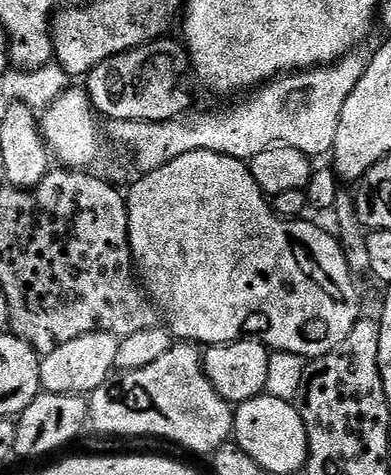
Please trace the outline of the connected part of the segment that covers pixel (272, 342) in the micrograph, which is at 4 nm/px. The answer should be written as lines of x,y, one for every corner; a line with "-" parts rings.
213,151
182,153
182,157
174,157
174,161
162,165
162,169
141,174
139,178
133,185
132,192
127,192
126,195
132,261
145,292
162,312
163,318
164,315
168,318
167,326
177,340
187,341
192,345
215,345
255,339
272,351
298,353
309,361
330,353
335,347
342,345
342,341
346,341
350,329
354,329
356,322
361,319
360,291
343,255
340,240
332,231
323,231
316,223
303,223
303,218
281,219
272,210
272,204
258,185
258,181
254,181
252,168
245,160
226,157

